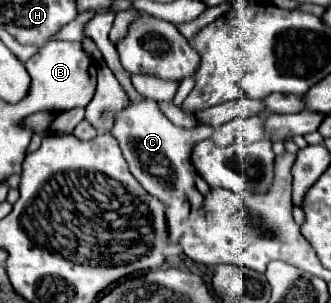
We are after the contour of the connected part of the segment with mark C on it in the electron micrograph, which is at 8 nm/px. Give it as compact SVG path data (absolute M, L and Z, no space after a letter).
M144 98L140 102L132 100L130 106L126 106L126 110L120 110L116 114L110 134L118 140L120 150L136 180L152 196L156 196L166 206L170 206L172 202L186 200L186 190L194 186L194 174L190 172L186 160L190 158L194 144L212 136L214 130L216 128L212 126L198 126L194 130L178 128L162 114L162 110L154 100Z

